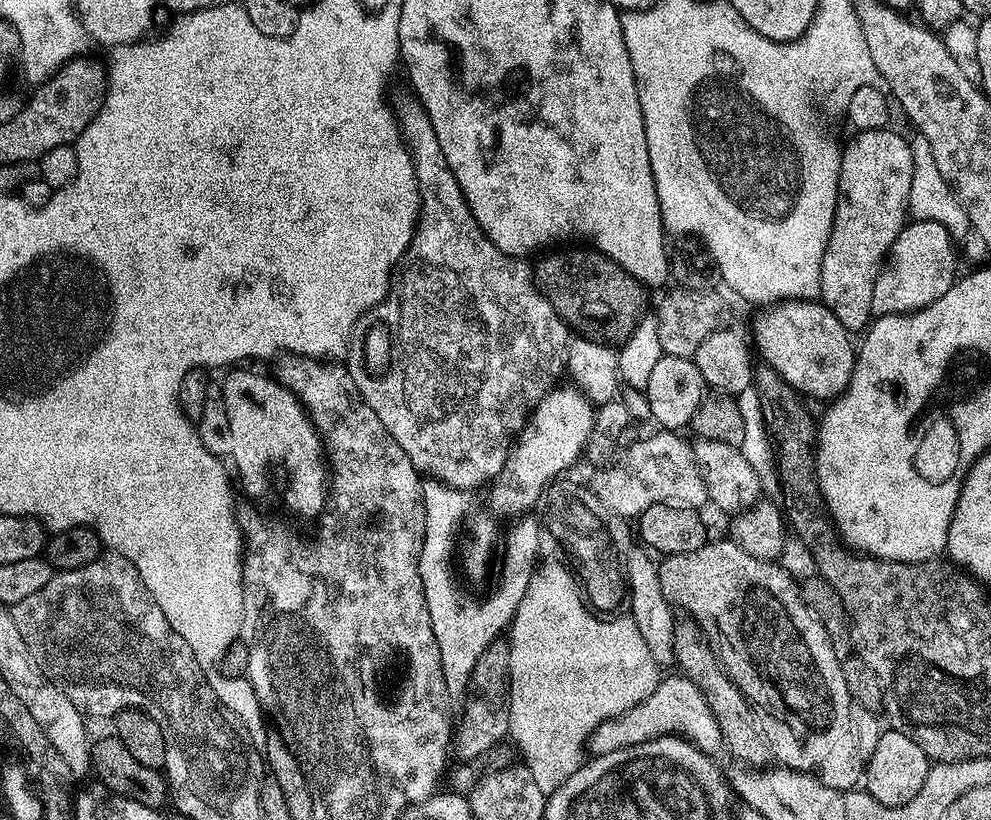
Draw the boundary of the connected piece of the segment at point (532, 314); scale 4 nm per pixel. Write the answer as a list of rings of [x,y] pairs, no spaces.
[[[405,90],[396,96],[394,100],[394,115],[396,122],[400,126],[400,135],[404,137],[404,145],[412,156],[414,162],[414,174],[418,182],[420,191],[420,218],[416,221],[416,233],[412,235],[410,246],[405,250],[404,255],[396,263],[394,271],[398,274],[398,290],[400,290],[400,300],[402,300],[402,322],[400,324],[400,336],[404,340],[404,356],[406,364],[410,366],[410,382],[414,382],[414,396],[418,398],[420,414],[414,414],[418,420],[418,426],[412,428],[412,432],[406,432],[404,436],[400,432],[392,435],[394,442],[406,450],[410,462],[416,471],[433,481],[439,482],[449,488],[469,490],[468,488],[480,488],[495,480],[497,474],[502,470],[502,466],[508,457],[508,450],[512,447],[520,431],[532,411],[539,406],[542,398],[546,398],[553,388],[561,383],[560,375],[565,375],[568,367],[568,346],[570,343],[570,329],[565,324],[564,319],[550,306],[550,302],[536,289],[533,269],[527,259],[519,256],[507,256],[486,238],[486,234],[478,226],[474,214],[470,214],[470,206],[446,162],[446,154],[442,154],[442,145],[438,143],[438,134],[434,134],[434,126],[426,114],[423,104],[411,91]]]

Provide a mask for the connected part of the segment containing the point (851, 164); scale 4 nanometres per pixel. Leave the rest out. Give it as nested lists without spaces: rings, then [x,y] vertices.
[[[891,127],[882,130],[856,132],[853,140],[846,144],[840,157],[840,181],[836,213],[826,242],[826,254],[822,258],[822,282],[819,299],[842,322],[849,334],[863,333],[873,319],[874,282],[880,277],[882,269],[892,251],[892,244],[909,219],[908,199],[910,182],[914,182],[914,158],[912,146],[903,140]]]

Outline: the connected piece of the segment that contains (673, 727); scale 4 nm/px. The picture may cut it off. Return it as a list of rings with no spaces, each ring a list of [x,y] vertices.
[[[683,674],[665,675],[654,691],[621,716],[604,720],[590,737],[592,756],[614,754],[614,750],[626,750],[635,744],[657,740],[663,736],[679,736],[697,746],[720,736],[720,726],[706,698]]]

